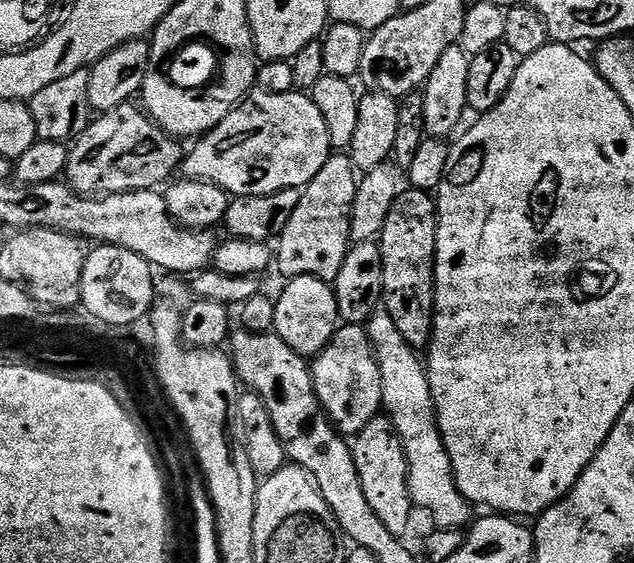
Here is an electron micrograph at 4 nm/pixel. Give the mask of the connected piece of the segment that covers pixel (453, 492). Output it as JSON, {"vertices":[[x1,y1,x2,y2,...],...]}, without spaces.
{"vertices":[[377,310,366,325,376,361,382,374,382,408,406,450,408,485,412,503,417,509,425,508,432,515,436,528,463,529,473,519,473,505,456,488,450,454,446,454,444,439,436,421,436,407,428,381,425,361,418,357,417,349,411,348,398,334,394,318,383,310]]}

